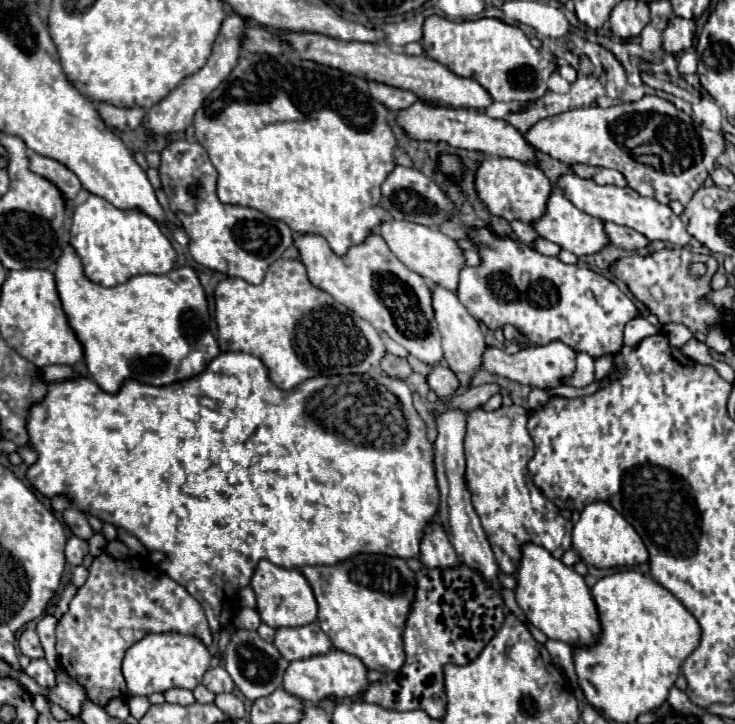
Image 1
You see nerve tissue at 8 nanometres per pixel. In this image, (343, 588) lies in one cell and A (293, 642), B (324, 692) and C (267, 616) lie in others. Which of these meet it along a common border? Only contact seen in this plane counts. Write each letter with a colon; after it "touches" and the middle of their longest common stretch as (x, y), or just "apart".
A: touches (324, 632)
B: touches (352, 654)
C: touches (312, 591)

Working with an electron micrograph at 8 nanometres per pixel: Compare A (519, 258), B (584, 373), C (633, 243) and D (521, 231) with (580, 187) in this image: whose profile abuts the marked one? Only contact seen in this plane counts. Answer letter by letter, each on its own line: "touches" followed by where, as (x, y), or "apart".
A: apart
B: apart
C: touches (629, 227)
D: apart

